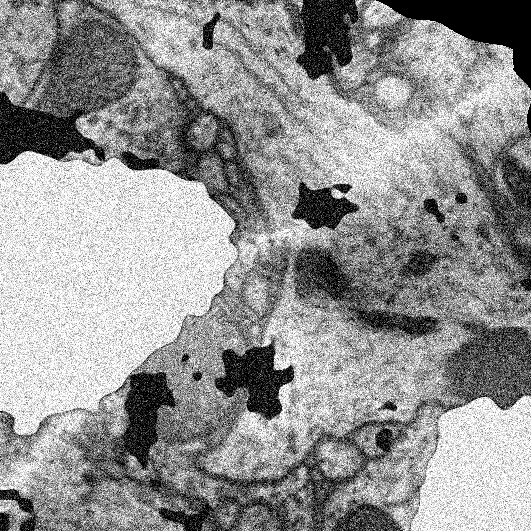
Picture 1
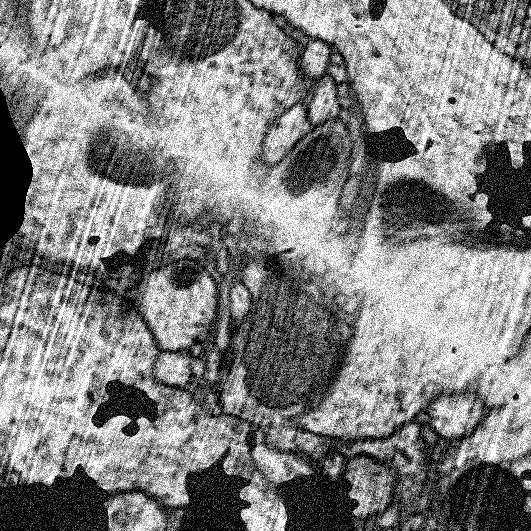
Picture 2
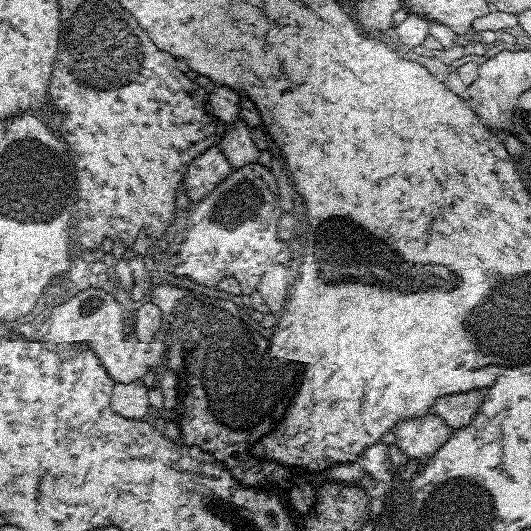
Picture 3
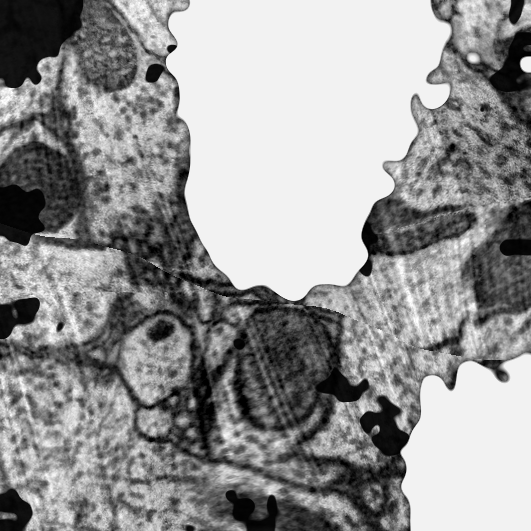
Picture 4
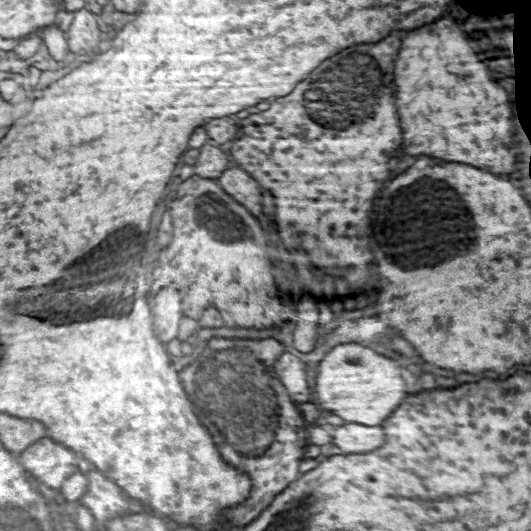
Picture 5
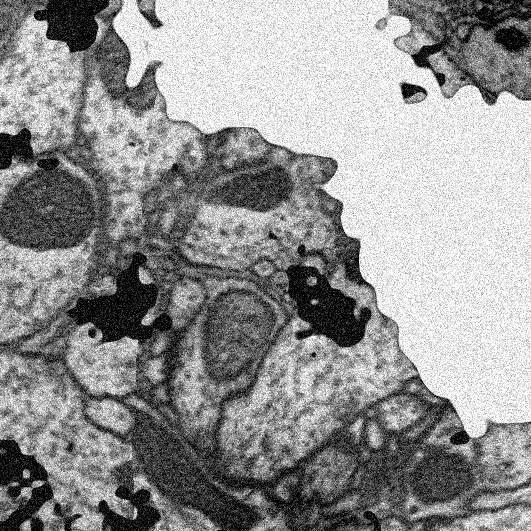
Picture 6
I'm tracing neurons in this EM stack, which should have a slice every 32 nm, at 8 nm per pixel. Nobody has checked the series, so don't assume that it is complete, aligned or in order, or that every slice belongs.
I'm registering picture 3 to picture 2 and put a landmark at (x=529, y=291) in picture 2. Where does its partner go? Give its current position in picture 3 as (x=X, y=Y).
(x=456, y=329)

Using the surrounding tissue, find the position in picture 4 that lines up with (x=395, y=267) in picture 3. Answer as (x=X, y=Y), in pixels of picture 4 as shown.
(x=403, y=225)

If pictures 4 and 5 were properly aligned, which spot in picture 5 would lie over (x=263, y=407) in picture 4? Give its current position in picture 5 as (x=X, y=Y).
(x=263, y=439)

